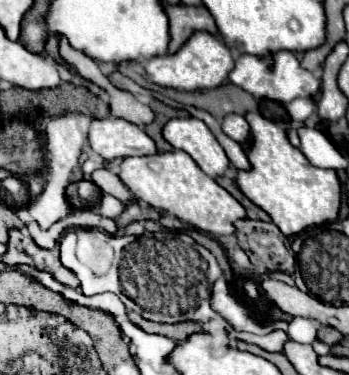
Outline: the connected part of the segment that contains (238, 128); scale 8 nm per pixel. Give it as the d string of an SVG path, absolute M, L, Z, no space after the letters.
M232 113L232 115L226 115L226 117L224 117L224 121L222 121L222 131L224 131L230 139L234 139L234 141L238 141L238 143L244 143L244 141L248 139L248 135L250 135L250 125L246 123L246 119L244 119L242 115Z

